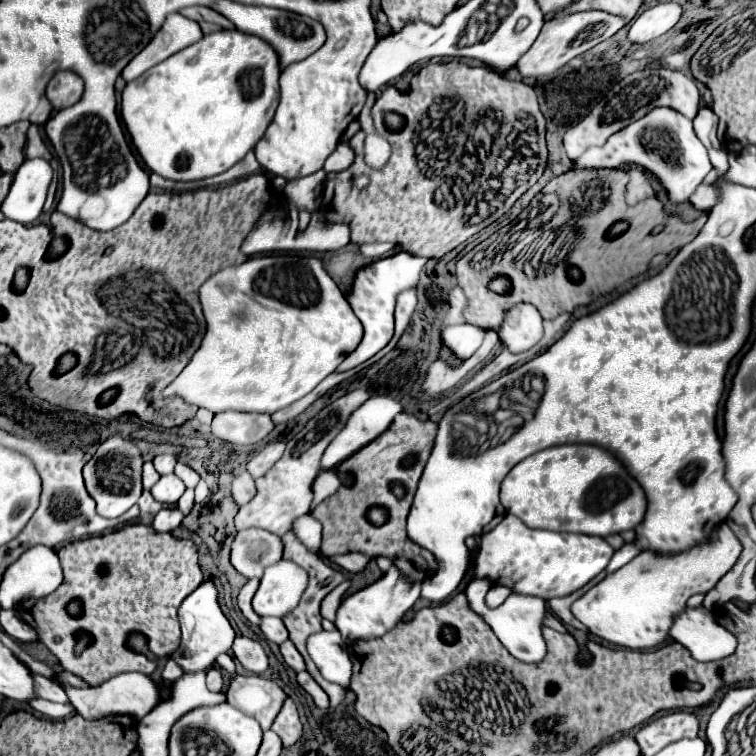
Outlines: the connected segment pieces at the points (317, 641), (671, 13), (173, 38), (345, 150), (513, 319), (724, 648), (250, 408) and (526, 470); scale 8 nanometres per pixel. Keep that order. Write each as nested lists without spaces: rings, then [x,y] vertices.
[[[337,630],[315,632],[307,638],[307,652],[323,678],[347,688],[351,680],[351,660]]]
[[[659,2],[651,8],[647,8],[645,12],[637,14],[627,26],[627,40],[635,42],[635,44],[643,44],[649,42],[653,38],[663,36],[665,32],[669,32],[681,18],[681,6],[675,2]]]
[[[171,14],[163,22],[161,30],[153,36],[153,40],[143,48],[121,72],[121,78],[125,82],[131,82],[139,78],[143,72],[147,72],[151,66],[159,64],[161,60],[169,58],[177,50],[183,50],[203,38],[203,32],[197,22],[181,16],[181,14]]]
[[[339,140],[339,144],[335,146],[335,150],[327,156],[325,164],[323,164],[323,170],[325,172],[339,172],[339,170],[345,170],[353,164],[353,150],[349,148],[347,142]]]
[[[521,302],[507,310],[501,328],[495,330],[499,342],[513,354],[535,346],[543,336],[543,318],[535,306]]]
[[[704,607],[691,608],[675,620],[671,638],[683,644],[699,662],[711,662],[735,652],[735,636],[715,622],[714,613]]]
[[[295,252],[251,256],[239,266],[211,274],[199,288],[199,300],[207,322],[205,336],[189,364],[163,390],[163,396],[179,396],[187,404],[207,408],[213,414],[225,410],[273,414],[297,402],[329,376],[363,338],[363,328],[351,314],[351,306],[315,256]]]
[[[593,444],[551,446],[519,462],[501,482],[501,504],[529,528],[609,536],[633,530],[647,506],[643,488],[605,448]]]

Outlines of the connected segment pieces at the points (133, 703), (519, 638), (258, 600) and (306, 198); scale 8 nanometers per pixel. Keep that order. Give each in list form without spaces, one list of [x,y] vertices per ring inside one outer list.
[[[121,672],[97,686],[97,690],[75,690],[69,686],[63,686],[71,704],[75,706],[75,712],[81,714],[85,720],[97,720],[113,714],[127,714],[133,718],[141,718],[143,714],[151,712],[161,696],[159,696],[159,686],[151,680],[151,676],[141,674],[141,672]]]
[[[469,582],[465,588],[469,608],[479,614],[495,632],[495,636],[503,642],[503,646],[519,660],[523,662],[539,662],[545,656],[545,638],[543,638],[543,628],[545,628],[545,618],[547,618],[547,604],[541,598],[527,598],[521,594],[511,594],[505,602],[497,608],[487,608],[485,604],[485,594],[491,588],[489,582]]]
[[[279,560],[275,566],[269,566],[261,578],[259,590],[253,596],[253,608],[259,616],[287,616],[303,596],[303,590],[307,588],[307,572],[301,570],[301,566],[295,566],[293,562]]]
[[[319,170],[303,176],[299,180],[291,180],[286,183],[284,194],[289,196],[289,200],[297,206],[297,208],[305,208],[309,212],[317,210],[317,198],[323,190],[323,178],[325,172]]]

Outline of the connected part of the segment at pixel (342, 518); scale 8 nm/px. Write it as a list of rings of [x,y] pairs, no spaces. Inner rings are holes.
[[[401,412],[395,416],[391,426],[375,440],[371,446],[365,446],[359,454],[353,454],[347,458],[347,462],[341,462],[337,466],[339,472],[345,472],[351,476],[349,484],[341,484],[341,488],[325,498],[319,506],[313,508],[311,514],[323,524],[323,554],[327,558],[347,552],[365,552],[371,558],[389,556],[393,558],[393,564],[403,570],[405,576],[411,580],[423,580],[425,572],[415,566],[405,566],[405,560],[415,550],[413,542],[405,536],[405,520],[407,512],[411,508],[417,482],[421,478],[421,472],[429,460],[429,454],[433,450],[433,440],[437,436],[437,424],[431,420],[419,420],[407,412]],[[379,506],[385,508],[387,520],[383,526],[373,526],[367,520],[367,510]]]

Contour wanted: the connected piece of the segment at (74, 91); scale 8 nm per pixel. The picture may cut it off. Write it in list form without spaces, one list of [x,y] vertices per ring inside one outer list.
[[[57,72],[45,88],[45,96],[55,110],[71,106],[81,98],[81,94],[83,94],[83,80],[73,72]]]

